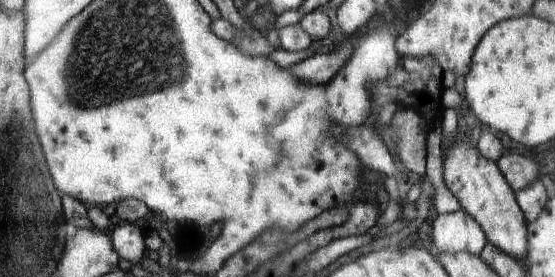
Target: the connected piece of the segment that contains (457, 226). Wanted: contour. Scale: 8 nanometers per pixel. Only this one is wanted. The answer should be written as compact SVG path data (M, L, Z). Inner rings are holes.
M463 209L434 219L432 241L440 253L470 253L480 257L488 241L480 225Z

